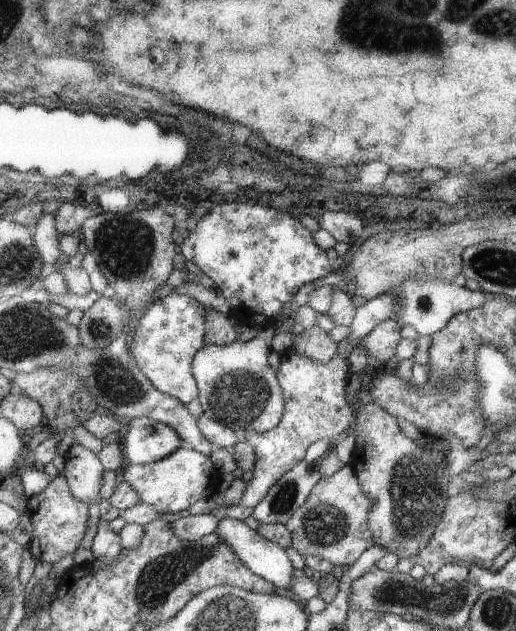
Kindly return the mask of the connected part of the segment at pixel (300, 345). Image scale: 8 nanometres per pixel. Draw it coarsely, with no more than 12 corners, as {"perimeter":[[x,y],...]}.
{"perimeter":[[315,325],[297,333],[294,350],[315,362],[337,356],[337,342]]}

